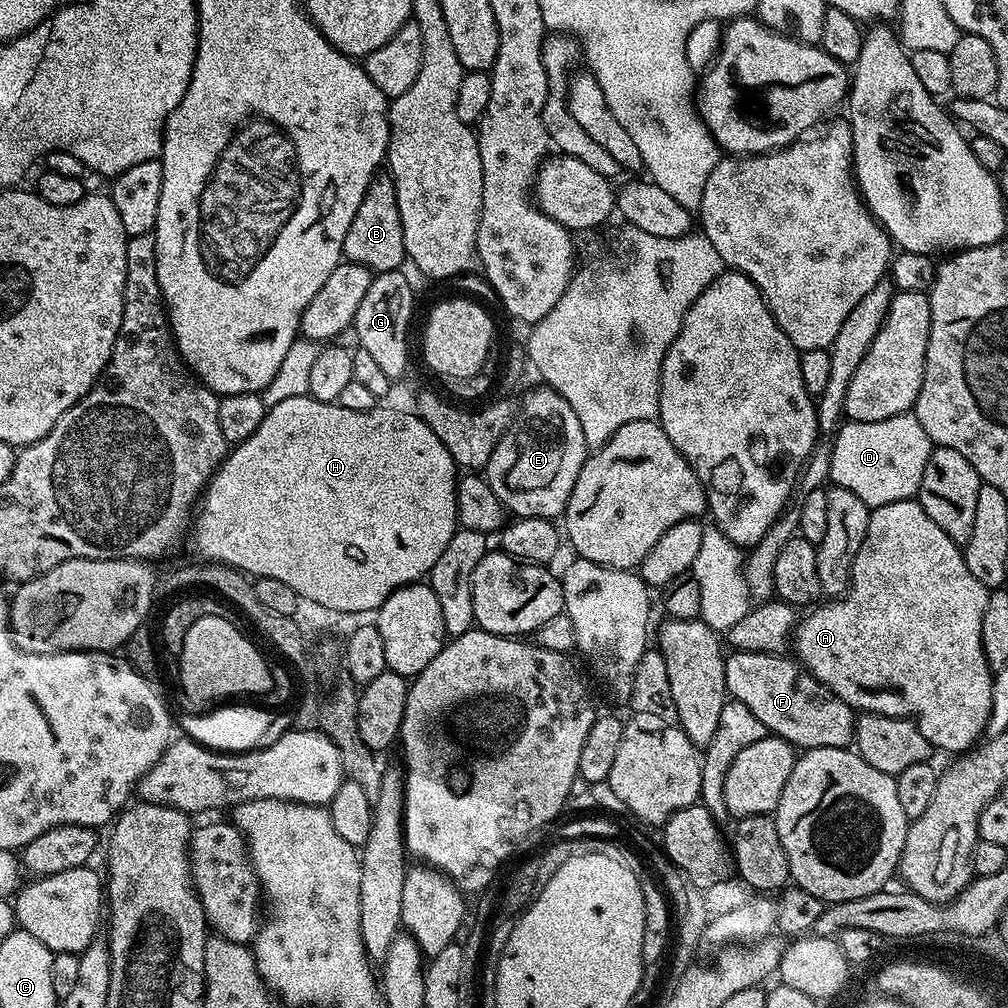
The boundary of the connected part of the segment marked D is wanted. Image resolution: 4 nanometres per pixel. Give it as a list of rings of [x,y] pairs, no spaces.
[[[903,412],[882,422],[841,423],[832,441],[832,461],[828,471],[831,483],[858,494],[868,509],[890,502],[913,499],[920,491],[922,470],[933,450],[933,442],[922,430],[922,422],[912,412]]]

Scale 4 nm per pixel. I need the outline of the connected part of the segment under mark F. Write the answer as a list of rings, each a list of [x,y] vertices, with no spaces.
[[[729,651],[724,657],[726,670],[726,686],[729,697],[746,706],[750,706],[750,714],[754,714],[766,726],[769,733],[782,738],[797,750],[810,748],[846,748],[853,743],[856,735],[857,713],[838,694],[834,694],[818,678],[814,678],[795,659],[774,652],[737,652]]]

